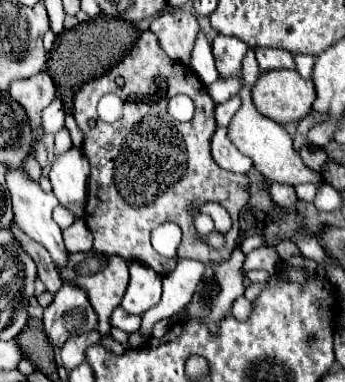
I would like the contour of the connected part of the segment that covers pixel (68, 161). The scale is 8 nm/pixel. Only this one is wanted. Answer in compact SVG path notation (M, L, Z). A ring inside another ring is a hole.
M70 146L64 154L52 160L50 182L58 200L66 204L82 204L86 202L86 180L88 180L88 160L82 154L82 148Z

